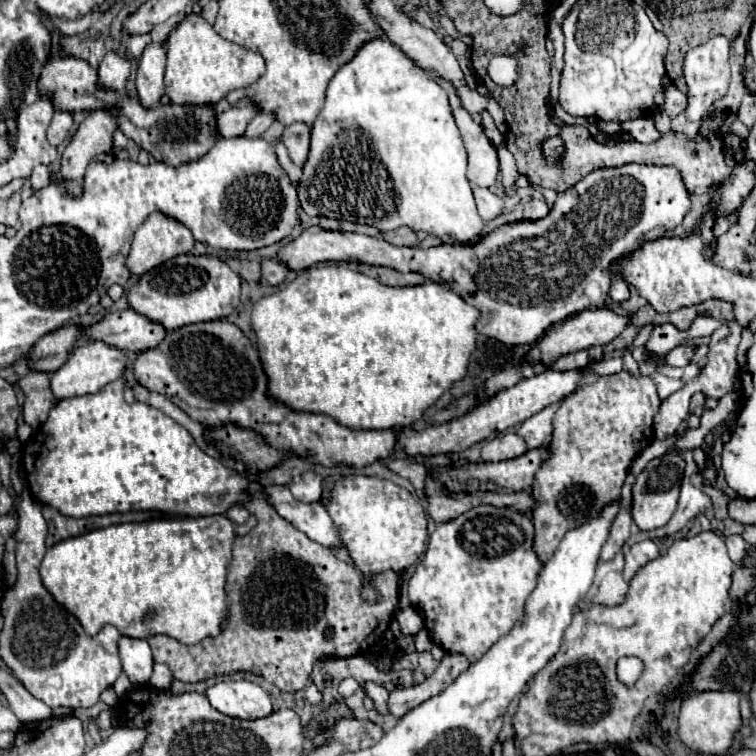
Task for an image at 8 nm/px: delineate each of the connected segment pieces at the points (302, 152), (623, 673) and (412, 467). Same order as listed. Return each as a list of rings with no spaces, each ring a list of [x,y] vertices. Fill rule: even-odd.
[[[293,123],[289,127],[285,127],[283,131],[283,143],[289,151],[291,161],[297,167],[305,165],[305,159],[309,155],[309,143],[311,143],[311,127],[307,123]]]
[[[623,657],[617,663],[617,677],[619,677],[621,683],[631,687],[641,677],[643,667],[645,665],[643,665],[643,661],[639,657]]]
[[[391,461],[389,469],[399,473],[401,477],[409,479],[411,485],[415,487],[415,493],[419,499],[425,499],[425,475],[427,475],[427,467],[423,463],[415,463],[415,461]]]

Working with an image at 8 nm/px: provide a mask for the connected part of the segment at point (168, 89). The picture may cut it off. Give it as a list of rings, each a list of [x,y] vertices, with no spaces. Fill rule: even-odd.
[[[189,13],[175,31],[165,39],[167,69],[165,69],[165,95],[171,103],[203,105],[217,103],[229,91],[241,89],[257,81],[265,71],[265,61],[259,53],[225,41],[213,27],[197,13]]]

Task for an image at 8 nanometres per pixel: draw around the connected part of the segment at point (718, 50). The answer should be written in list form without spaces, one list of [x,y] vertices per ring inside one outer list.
[[[715,35],[707,43],[693,47],[687,53],[685,63],[683,63],[683,73],[689,85],[689,93],[687,93],[689,105],[685,109],[685,115],[689,121],[701,121],[701,117],[709,111],[709,107],[727,93],[729,77],[731,77],[729,57],[731,57],[731,41],[725,35]]]

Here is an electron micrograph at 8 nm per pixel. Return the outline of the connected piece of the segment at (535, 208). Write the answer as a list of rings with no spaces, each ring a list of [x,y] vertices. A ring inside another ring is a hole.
[[[531,199],[529,203],[525,203],[525,211],[523,211],[523,219],[543,219],[549,213],[549,207],[543,199]]]

